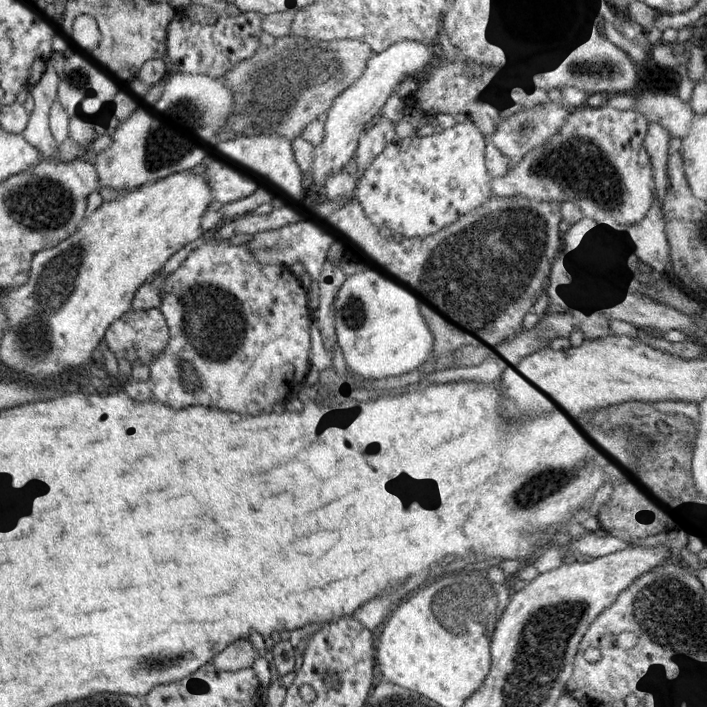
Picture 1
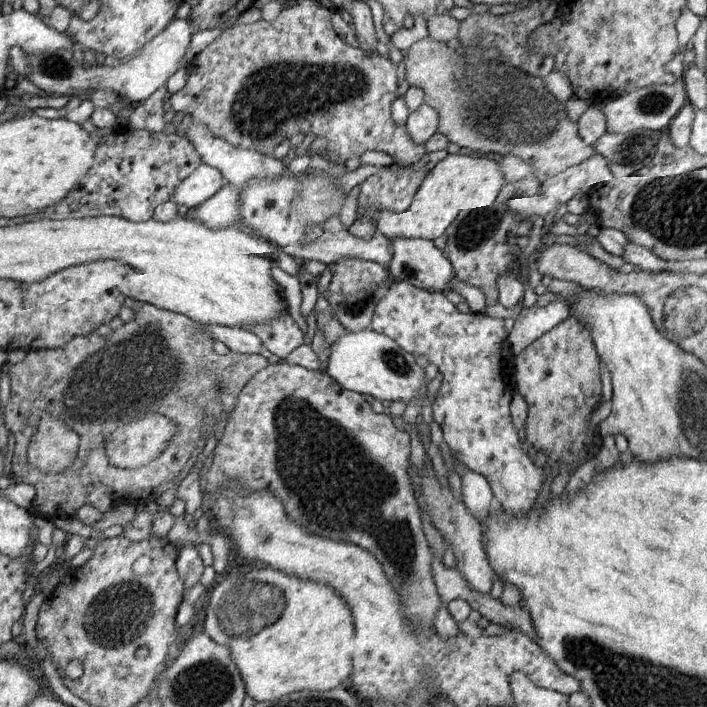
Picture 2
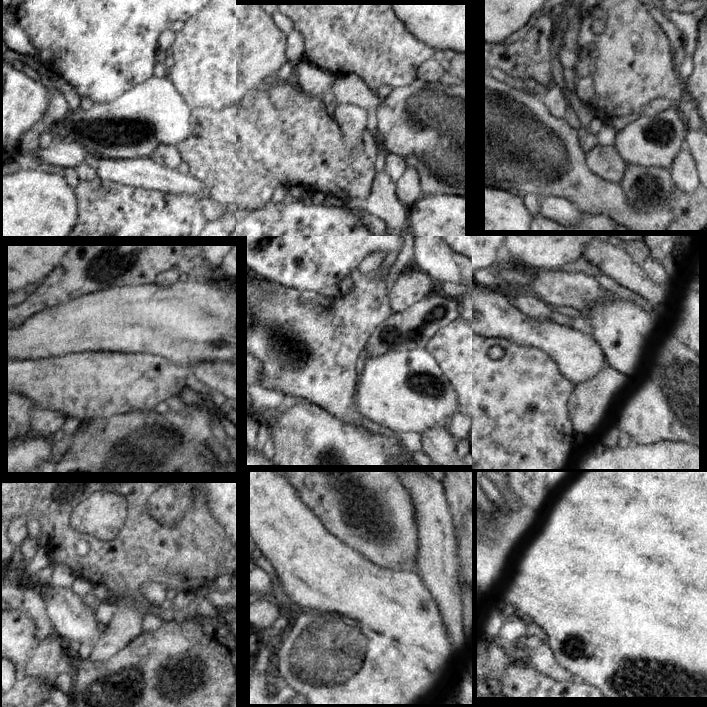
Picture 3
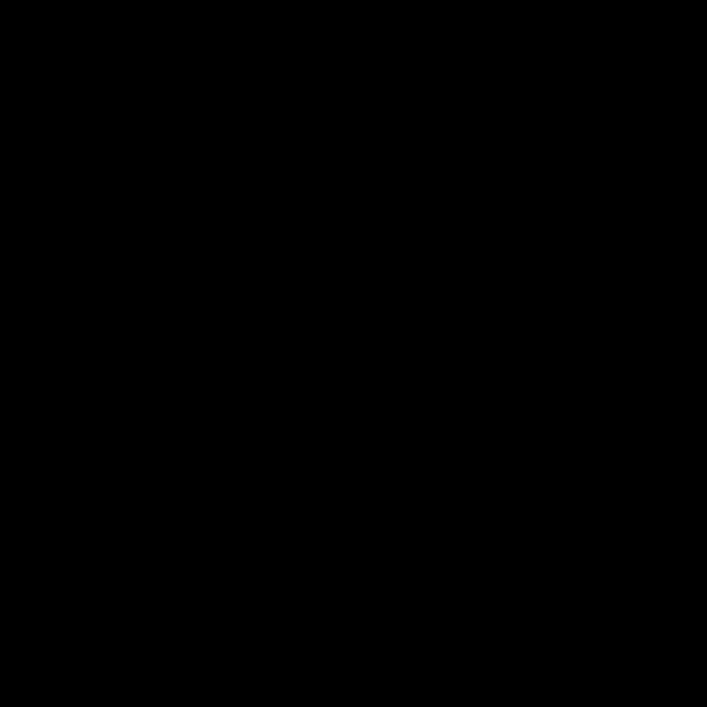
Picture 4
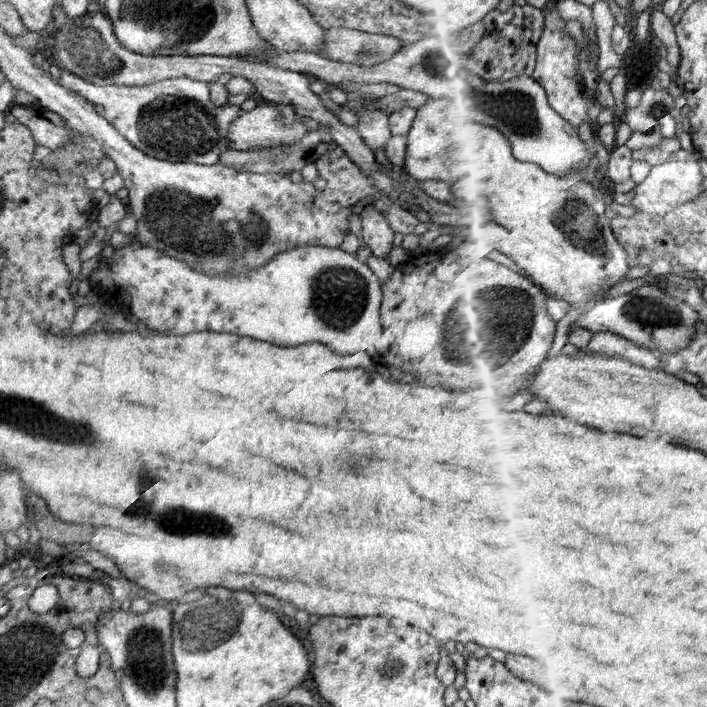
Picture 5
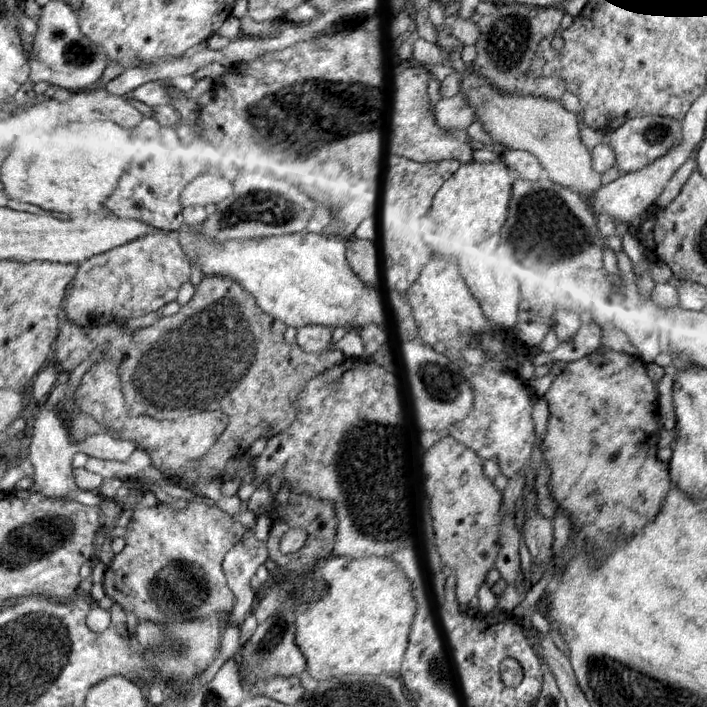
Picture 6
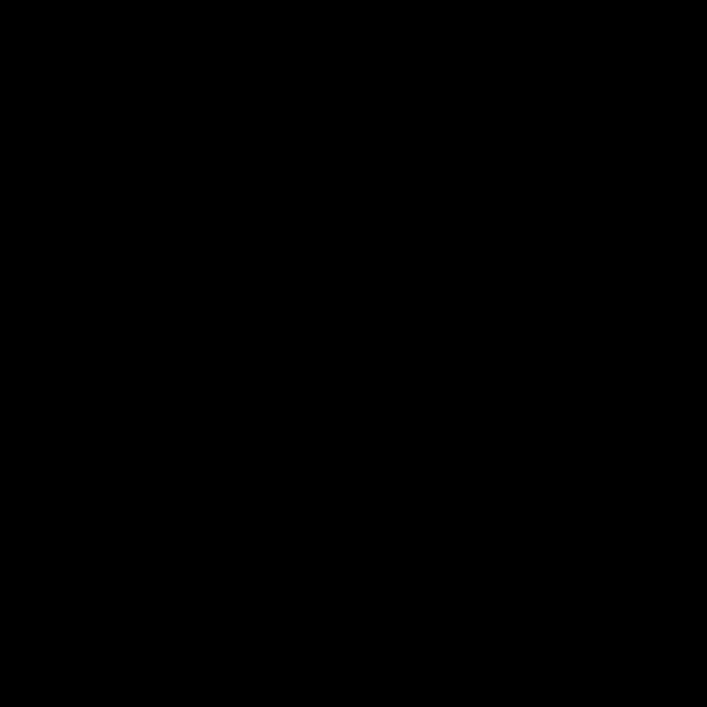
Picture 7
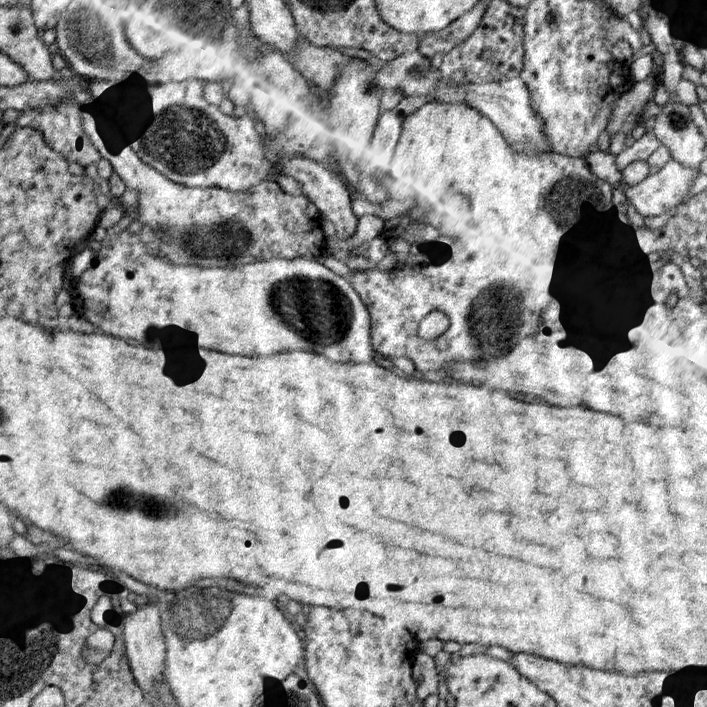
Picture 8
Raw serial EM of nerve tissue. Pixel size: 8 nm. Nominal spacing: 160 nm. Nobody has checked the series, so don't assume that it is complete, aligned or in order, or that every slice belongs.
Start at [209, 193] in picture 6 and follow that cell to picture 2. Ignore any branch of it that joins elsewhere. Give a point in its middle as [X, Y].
[204, 181]

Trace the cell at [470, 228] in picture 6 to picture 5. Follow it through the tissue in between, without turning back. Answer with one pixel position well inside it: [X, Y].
[559, 233]

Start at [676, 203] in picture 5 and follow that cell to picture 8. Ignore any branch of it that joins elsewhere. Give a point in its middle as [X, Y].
[655, 194]

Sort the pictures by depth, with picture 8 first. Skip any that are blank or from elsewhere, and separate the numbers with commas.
8, 5, 1, 3, 2, 6

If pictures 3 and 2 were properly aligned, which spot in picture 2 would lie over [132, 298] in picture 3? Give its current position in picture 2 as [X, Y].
[131, 223]

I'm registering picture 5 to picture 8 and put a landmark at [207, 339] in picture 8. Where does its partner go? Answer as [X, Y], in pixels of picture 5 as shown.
[225, 323]

